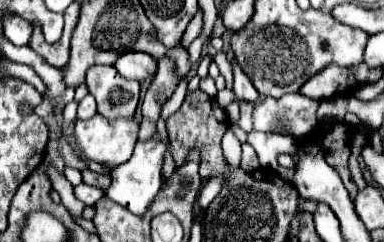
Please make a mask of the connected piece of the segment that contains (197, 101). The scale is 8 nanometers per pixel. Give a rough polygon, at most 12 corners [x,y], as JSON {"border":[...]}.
{"border":[[201,90],[167,118],[171,156],[203,154],[201,178],[225,172],[229,118]]}

